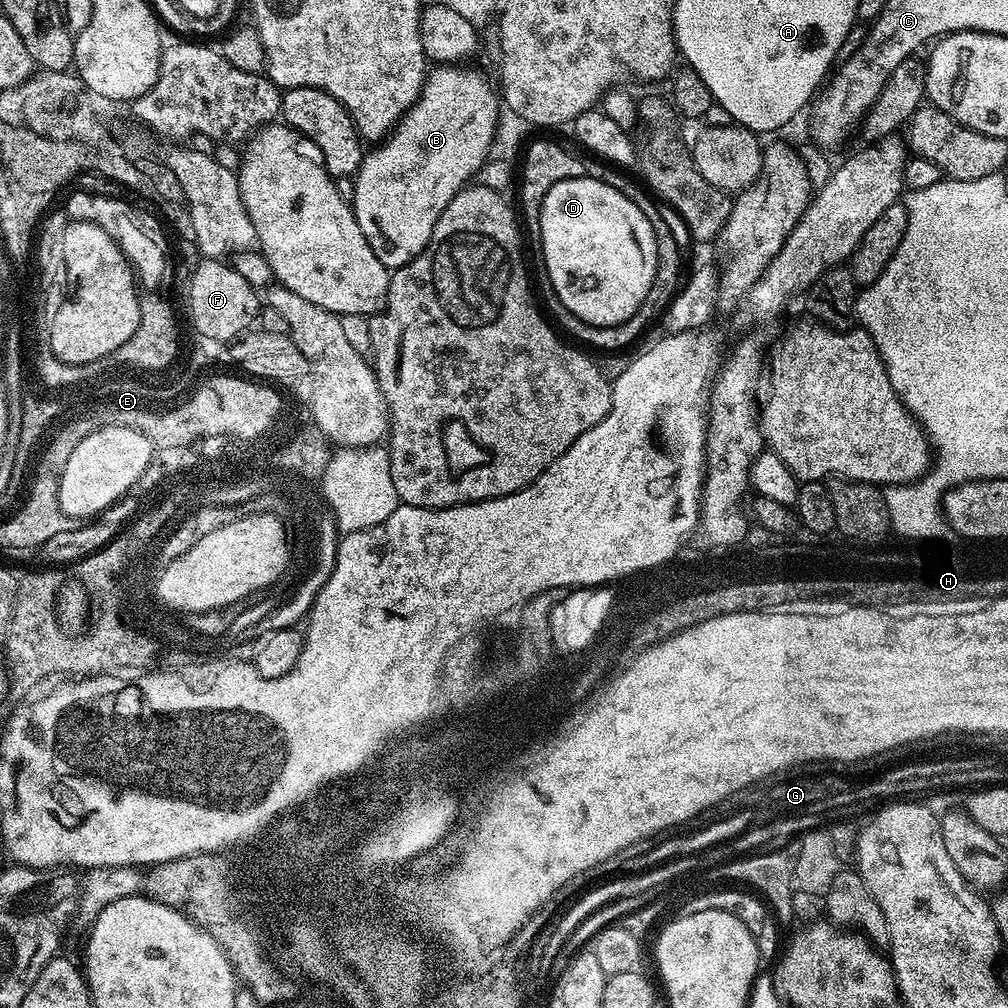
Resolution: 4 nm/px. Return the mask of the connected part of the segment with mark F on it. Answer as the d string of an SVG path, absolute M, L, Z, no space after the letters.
M204 258L193 267L192 277L186 284L186 295L192 299L196 324L199 325L201 337L205 340L226 340L232 342L241 334L249 331L262 308L262 300L257 289L242 278L231 263L220 258Z

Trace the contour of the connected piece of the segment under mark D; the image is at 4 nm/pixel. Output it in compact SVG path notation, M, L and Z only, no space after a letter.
M585 174L558 182L558 186L550 186L550 194L546 194L540 211L538 244L544 247L544 268L548 271L548 280L552 283L553 290L556 291L553 292L555 299L560 300L562 306L566 306L566 310L570 310L578 318L582 318L582 322L593 324L596 328L609 328L615 324L626 322L632 317L634 310L638 310L642 306L646 294L650 294L650 286L654 282L656 263L658 262L654 230L650 230L650 222L646 222L646 214L642 214L642 210L638 210L638 206L634 206L634 202L630 202L630 198L626 198L617 185L615 188L614 185L607 184L604 180L595 180L591 174Z

